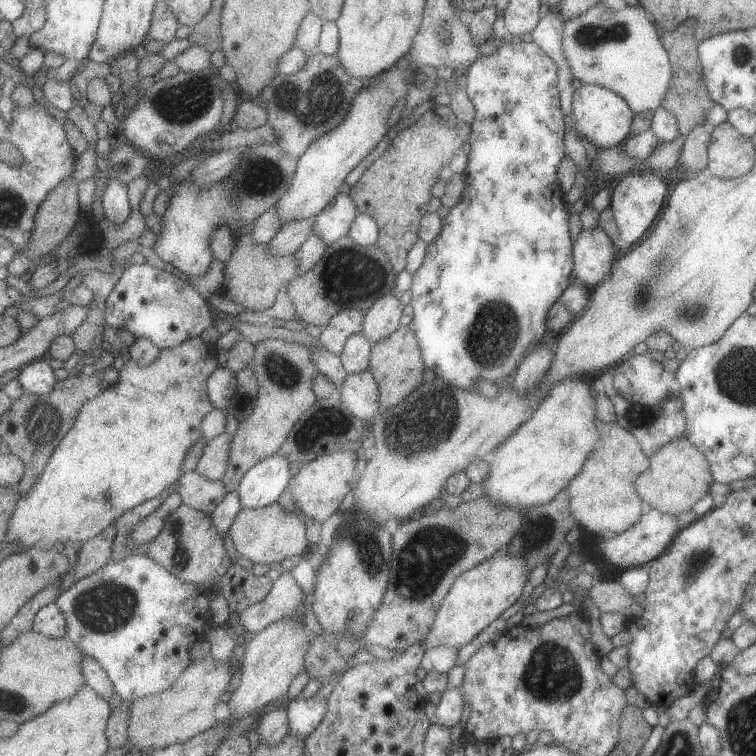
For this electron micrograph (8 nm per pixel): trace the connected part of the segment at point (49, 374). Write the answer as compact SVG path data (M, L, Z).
M49 358L35 361L26 366L18 380L26 392L35 396L51 394L58 385L56 370L52 368Z

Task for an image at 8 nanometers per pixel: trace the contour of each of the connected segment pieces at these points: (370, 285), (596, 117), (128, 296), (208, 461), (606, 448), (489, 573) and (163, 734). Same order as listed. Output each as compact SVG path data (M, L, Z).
M346 236L327 248L326 254L313 270L294 280L288 294L296 308L297 320L304 325L312 324L325 329L334 316L343 311L357 309L367 314L378 300L398 294L398 275L388 252L382 246L362 246L352 236Z
M582 83L574 92L573 112L578 134L583 135L598 149L620 146L625 138L631 136L634 112L622 96L605 87Z
M144 263L131 266L123 274L113 293L108 298L109 308L107 321L116 331L129 331L138 338L152 340L162 351L181 346L191 339L202 336L210 327L214 327L217 318L214 308L189 281L178 278L176 274L154 268L152 264Z
M228 431L210 441L197 471L214 481L224 480L231 464L234 438Z
M596 422L599 440L586 458L582 471L566 488L569 508L579 526L584 527L599 540L625 532L638 522L646 506L638 497L634 480L648 468L648 458L642 454L638 442L630 432L617 423Z
M505 550L495 553L490 559L466 570L458 576L442 602L424 644L428 648L446 646L460 649L471 643L523 596L523 587L530 572L524 558L509 556Z
M212 654L196 660L173 688L134 702L131 710L134 718L129 731L130 748L127 748L129 752L136 752L135 748L140 751L166 749L189 742L218 727L218 704L226 692L232 692L233 671L230 666L235 663L230 664L229 661L217 662Z

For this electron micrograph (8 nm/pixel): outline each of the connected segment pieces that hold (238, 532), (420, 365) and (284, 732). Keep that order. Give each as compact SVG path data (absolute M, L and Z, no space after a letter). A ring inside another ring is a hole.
M275 503L267 508L250 509L245 507L231 529L231 538L240 556L253 561L254 564L282 562L293 556L306 556L314 547L308 540L307 518L301 512L290 513L283 503Z
M409 326L398 328L394 335L376 343L373 349L372 362L370 370L377 377L378 385L381 386L382 412L401 404L402 400L412 394L412 390L418 388L418 384L422 384L425 362L416 334Z
M272 707L262 716L259 724L260 740L265 745L278 745L291 734L289 709Z

